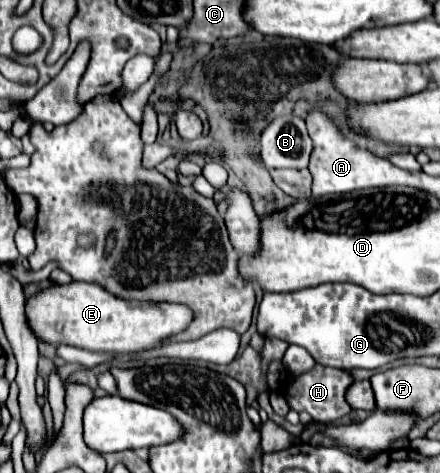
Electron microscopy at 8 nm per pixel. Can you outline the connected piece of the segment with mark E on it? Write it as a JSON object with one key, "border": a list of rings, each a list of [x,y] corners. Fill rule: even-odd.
{"border":[[[88,282],[52,284],[32,294],[26,302],[26,320],[36,338],[48,344],[68,344],[90,352],[144,352],[158,346],[164,338],[182,332],[192,312],[180,304],[154,304],[120,300],[104,288]]]}

